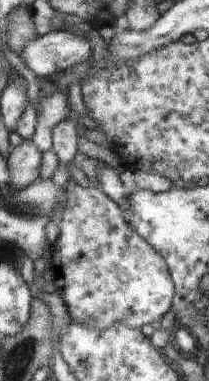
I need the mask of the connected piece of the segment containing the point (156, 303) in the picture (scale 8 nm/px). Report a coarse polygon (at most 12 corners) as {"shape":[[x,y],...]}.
{"shape":[[71,178],[48,271],[71,320],[144,328],[164,258]]}

